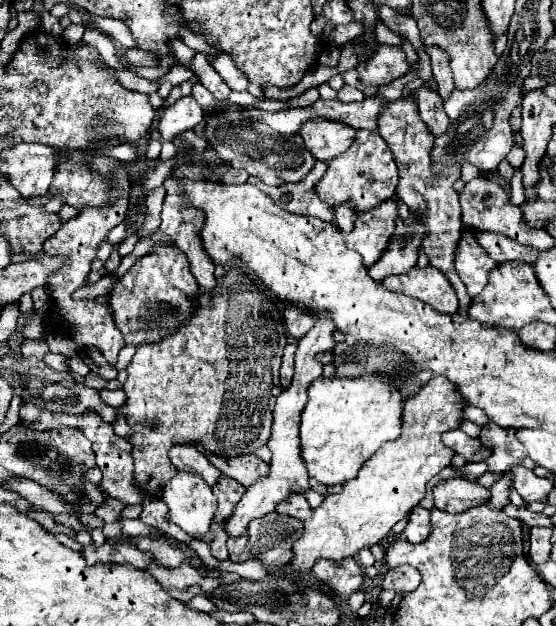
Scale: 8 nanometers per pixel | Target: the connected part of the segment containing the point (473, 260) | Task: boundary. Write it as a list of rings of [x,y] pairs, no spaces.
[[[464,227],[456,253],[456,271],[464,281],[470,297],[480,295],[480,291],[488,285],[488,275],[494,267],[496,263],[488,259],[486,251],[476,243],[472,227]]]

